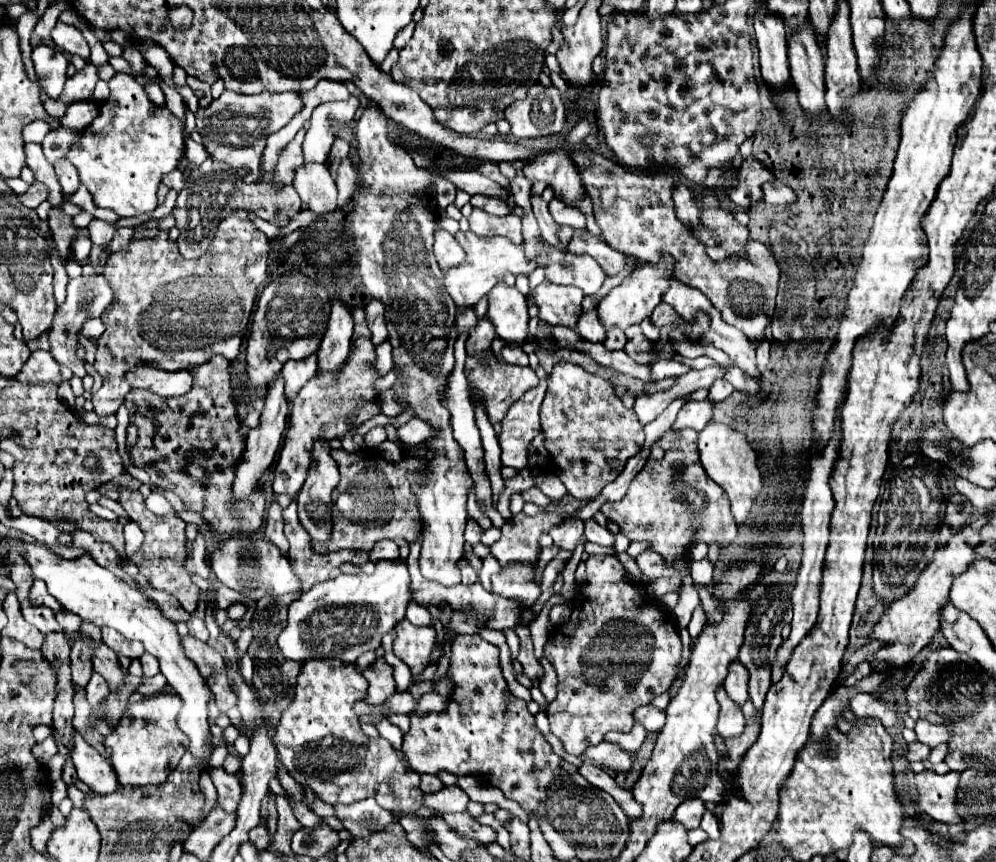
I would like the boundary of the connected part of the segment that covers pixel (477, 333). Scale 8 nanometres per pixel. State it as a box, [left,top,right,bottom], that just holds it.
[467,318,495,356]

